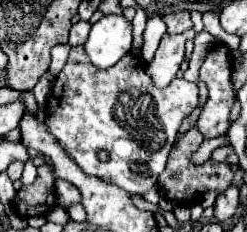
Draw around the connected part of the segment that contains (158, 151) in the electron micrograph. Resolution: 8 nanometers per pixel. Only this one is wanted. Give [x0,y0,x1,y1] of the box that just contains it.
[45,45,199,195]

